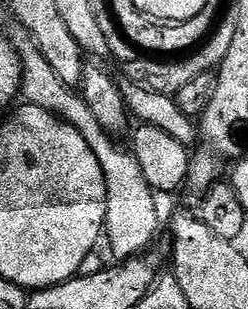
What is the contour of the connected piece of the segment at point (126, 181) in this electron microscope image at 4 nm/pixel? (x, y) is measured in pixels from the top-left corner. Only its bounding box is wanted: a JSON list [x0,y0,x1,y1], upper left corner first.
[16,39,161,262]

